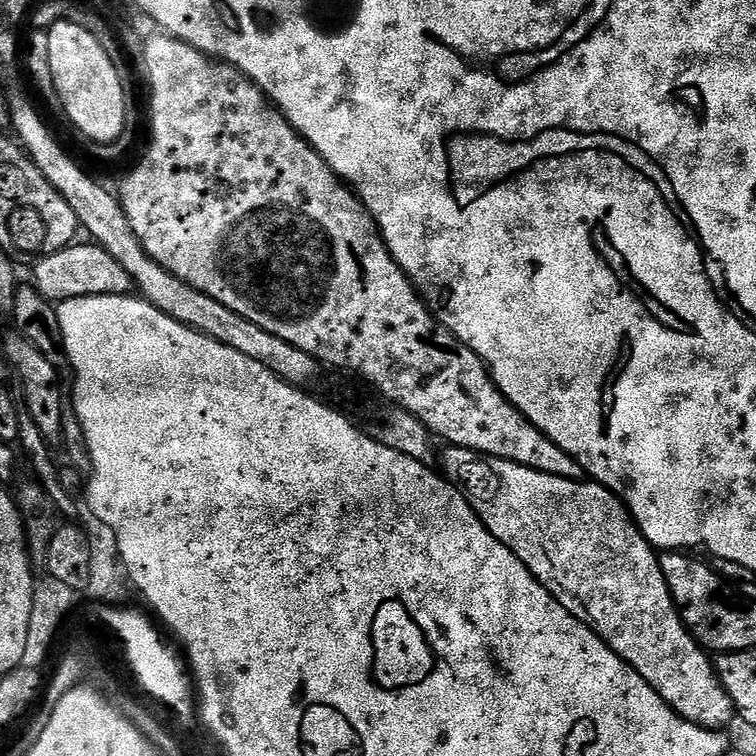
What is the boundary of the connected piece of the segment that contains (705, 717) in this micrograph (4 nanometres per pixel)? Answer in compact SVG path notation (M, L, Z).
M459 446L445 447L444 452L444 468L442 472L451 483L459 486L464 495L468 497L472 503L472 509L478 514L478 518L490 530L490 534L494 534L494 538L498 538L506 545L510 551L522 563L532 571L534 578L543 586L543 588L555 598L560 605L571 614L578 617L583 624L587 624L592 631L598 633L602 639L608 643L610 650L618 653L627 664L633 668L638 674L642 674L642 678L646 678L646 682L650 682L650 686L656 691L665 702L675 709L680 716L700 724L703 728L713 730L727 729L727 724L734 720L734 707L732 698L728 691L724 689L718 674L713 657L702 647L699 640L689 632L688 627L684 624L684 619L680 616L680 611L677 610L675 602L672 600L672 595L668 589L666 578L660 569L659 555L654 551L646 537L641 534L636 526L636 521L628 512L628 508L620 497L615 496L605 484L597 484L591 478L581 478L571 480L570 478L562 478L554 474L546 474L539 472L533 468L527 468L521 464L515 464L509 460L503 460L497 456L487 456L485 452L475 452L472 448L462 448Z

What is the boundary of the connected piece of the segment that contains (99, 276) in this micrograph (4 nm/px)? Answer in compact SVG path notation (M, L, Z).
M73 242L35 261L36 269L32 272L31 283L47 300L59 302L83 296L126 296L133 291L130 274L118 266L118 262L110 258L104 248L95 242L80 243Z

